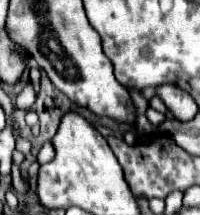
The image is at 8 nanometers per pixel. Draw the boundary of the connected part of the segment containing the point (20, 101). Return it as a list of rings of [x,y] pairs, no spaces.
[[[28,78],[25,81],[25,85],[24,85],[22,92],[20,92],[20,94],[18,94],[16,98],[17,107],[21,109],[22,111],[27,112],[28,110],[31,109],[32,104],[36,100],[35,95],[36,94],[33,88],[33,84],[30,78]]]

